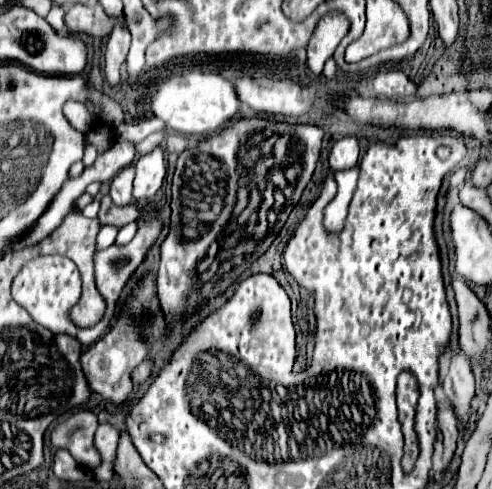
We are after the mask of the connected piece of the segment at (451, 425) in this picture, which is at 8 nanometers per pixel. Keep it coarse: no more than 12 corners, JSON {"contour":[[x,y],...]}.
{"contour":[[447,400],[439,402],[443,468],[455,454],[457,418]]}

